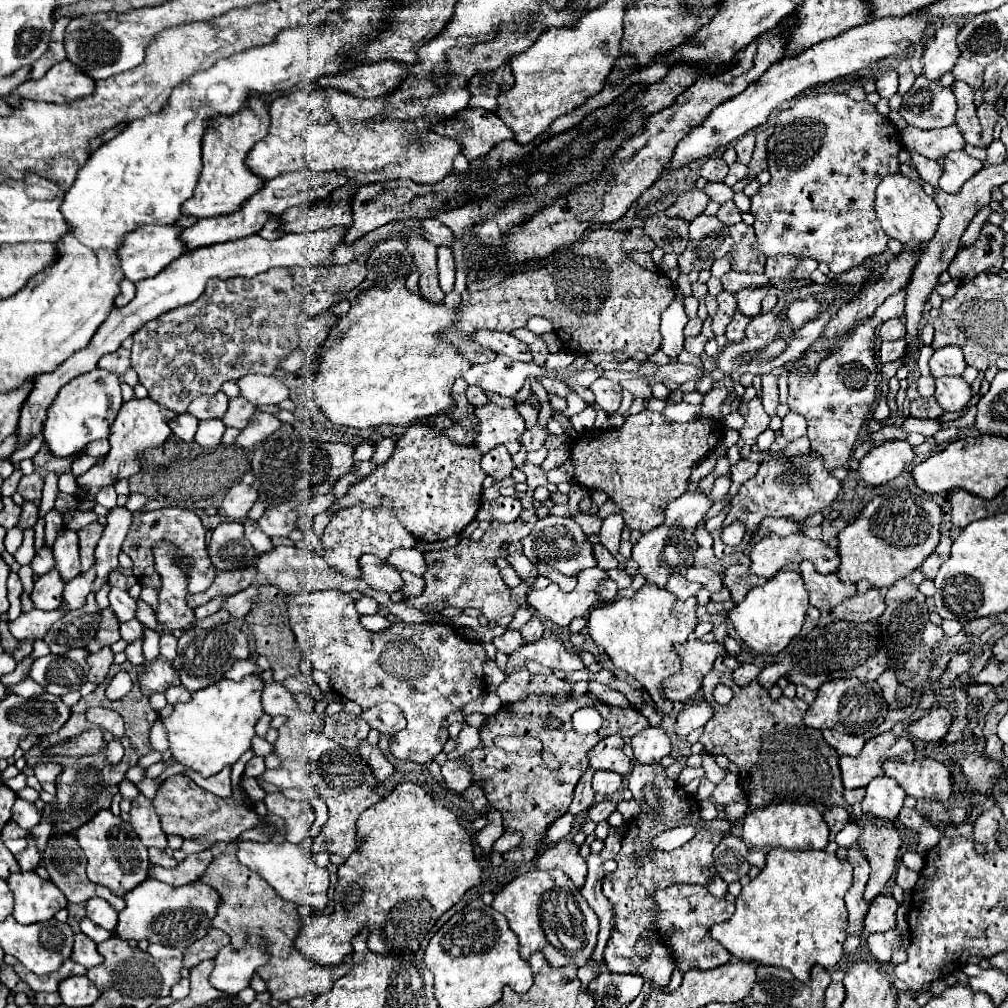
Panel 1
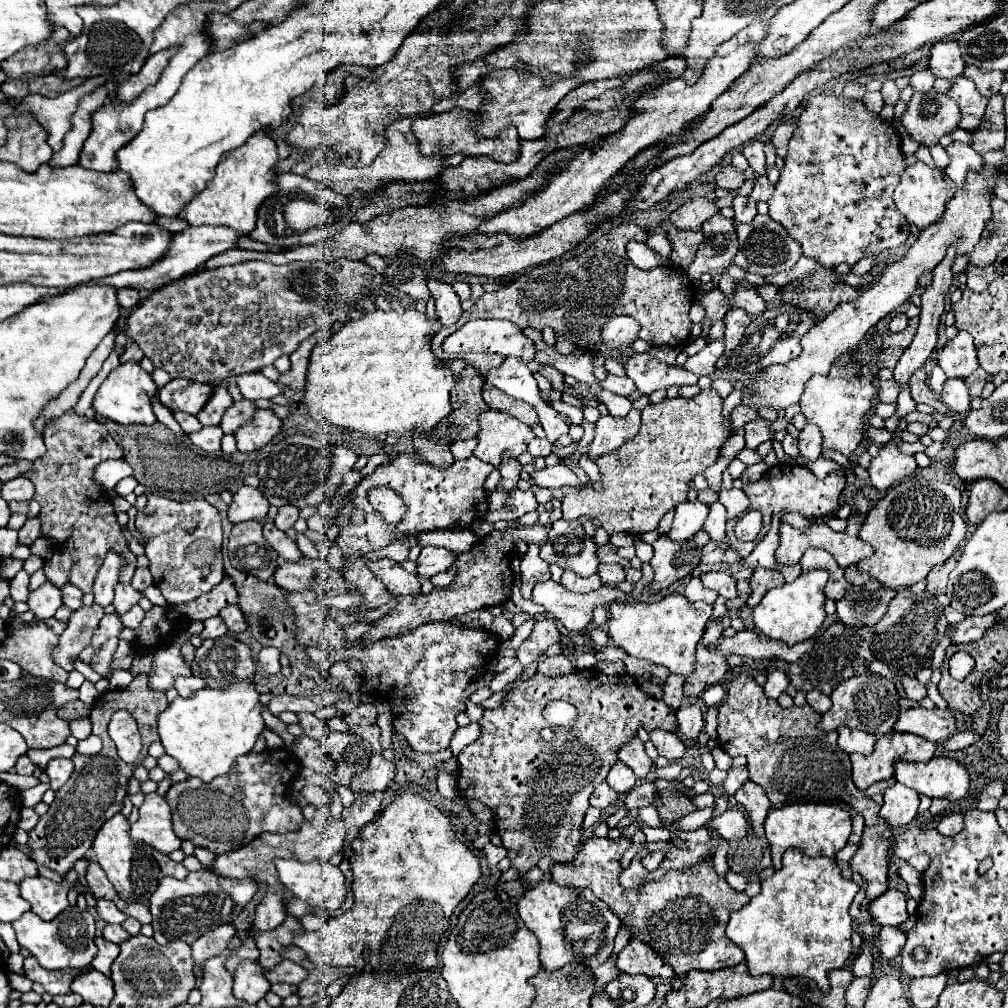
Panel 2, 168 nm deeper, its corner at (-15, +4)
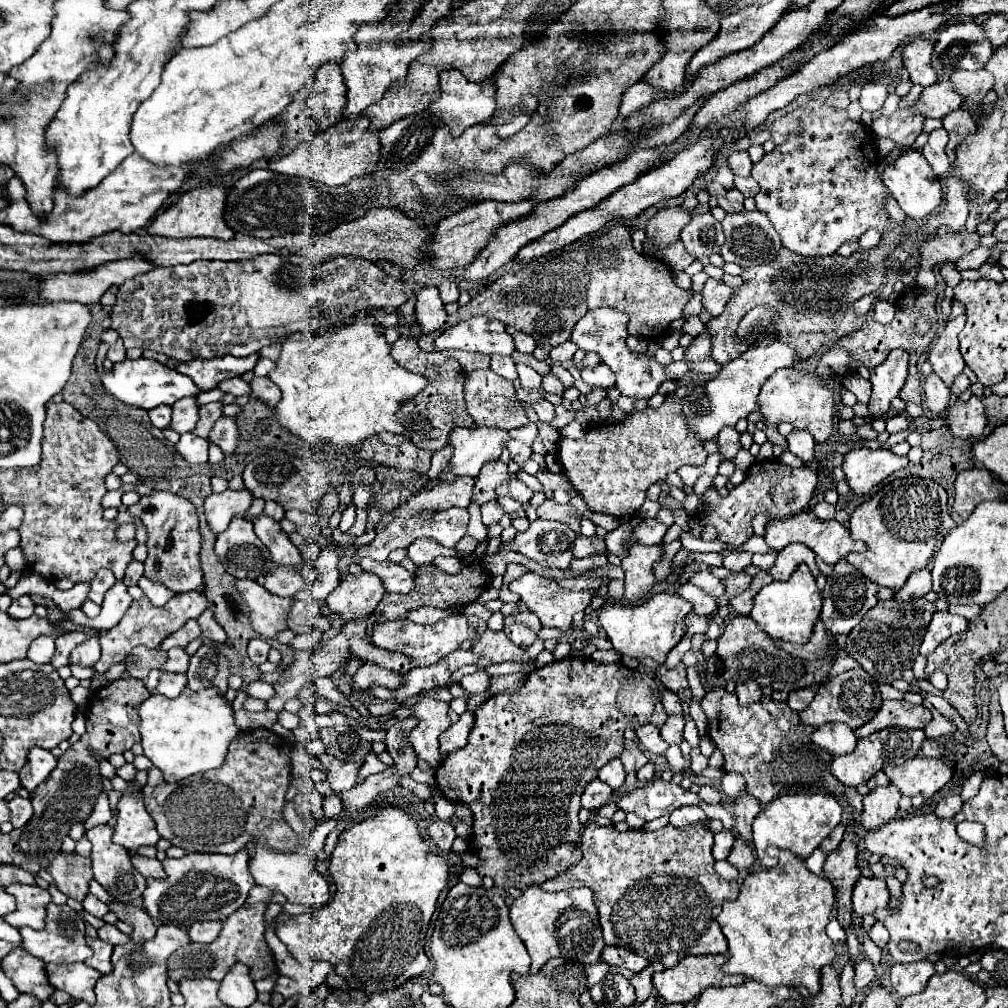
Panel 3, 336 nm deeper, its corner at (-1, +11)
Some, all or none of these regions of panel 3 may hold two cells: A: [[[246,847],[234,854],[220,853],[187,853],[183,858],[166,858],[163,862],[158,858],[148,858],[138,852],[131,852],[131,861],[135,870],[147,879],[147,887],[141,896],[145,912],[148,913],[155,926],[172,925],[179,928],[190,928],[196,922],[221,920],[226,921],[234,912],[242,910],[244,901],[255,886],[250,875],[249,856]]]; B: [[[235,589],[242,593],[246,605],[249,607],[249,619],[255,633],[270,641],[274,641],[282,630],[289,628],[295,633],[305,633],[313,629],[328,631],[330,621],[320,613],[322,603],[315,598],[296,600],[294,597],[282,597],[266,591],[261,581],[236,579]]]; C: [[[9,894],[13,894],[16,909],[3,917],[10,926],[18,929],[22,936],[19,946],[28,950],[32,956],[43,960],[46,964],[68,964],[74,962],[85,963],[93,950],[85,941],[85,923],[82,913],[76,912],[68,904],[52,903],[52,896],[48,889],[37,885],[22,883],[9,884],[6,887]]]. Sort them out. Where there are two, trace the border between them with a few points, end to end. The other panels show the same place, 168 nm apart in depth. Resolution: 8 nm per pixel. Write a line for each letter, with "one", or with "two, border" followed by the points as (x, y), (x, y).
A: two, border (163, 862), (162, 866), (166, 875), (162, 878), (150, 877), (147, 879)
B: two, border (296, 600), (291, 605), (287, 615), (286, 622), (288, 627)
C: two, border (51, 903), (46, 907), (44, 924), (40, 929), (33, 929), (29, 926), (17, 928)

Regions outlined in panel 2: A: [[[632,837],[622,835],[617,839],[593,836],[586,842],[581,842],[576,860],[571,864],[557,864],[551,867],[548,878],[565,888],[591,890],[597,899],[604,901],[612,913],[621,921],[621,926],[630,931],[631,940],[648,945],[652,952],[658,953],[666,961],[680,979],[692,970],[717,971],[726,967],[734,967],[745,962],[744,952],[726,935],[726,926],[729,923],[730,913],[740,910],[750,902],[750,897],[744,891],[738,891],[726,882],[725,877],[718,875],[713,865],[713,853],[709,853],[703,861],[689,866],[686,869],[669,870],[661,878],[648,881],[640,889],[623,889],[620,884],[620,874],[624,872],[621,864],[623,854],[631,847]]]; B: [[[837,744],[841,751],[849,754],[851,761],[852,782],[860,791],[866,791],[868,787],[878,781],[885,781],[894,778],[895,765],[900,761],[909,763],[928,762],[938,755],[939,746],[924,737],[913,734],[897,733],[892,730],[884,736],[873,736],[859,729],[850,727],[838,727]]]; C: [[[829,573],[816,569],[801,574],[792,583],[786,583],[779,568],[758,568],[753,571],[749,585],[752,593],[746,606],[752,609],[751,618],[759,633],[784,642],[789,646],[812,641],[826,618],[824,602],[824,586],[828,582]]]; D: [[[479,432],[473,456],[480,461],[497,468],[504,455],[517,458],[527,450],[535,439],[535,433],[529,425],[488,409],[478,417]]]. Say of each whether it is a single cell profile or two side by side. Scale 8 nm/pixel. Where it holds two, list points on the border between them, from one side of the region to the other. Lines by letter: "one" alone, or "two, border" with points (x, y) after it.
A: one
B: two, border (878, 737), (869, 754), (864, 755), (856, 752), (849, 754)
C: two, border (785, 584), (772, 588), (753, 609)
D: one

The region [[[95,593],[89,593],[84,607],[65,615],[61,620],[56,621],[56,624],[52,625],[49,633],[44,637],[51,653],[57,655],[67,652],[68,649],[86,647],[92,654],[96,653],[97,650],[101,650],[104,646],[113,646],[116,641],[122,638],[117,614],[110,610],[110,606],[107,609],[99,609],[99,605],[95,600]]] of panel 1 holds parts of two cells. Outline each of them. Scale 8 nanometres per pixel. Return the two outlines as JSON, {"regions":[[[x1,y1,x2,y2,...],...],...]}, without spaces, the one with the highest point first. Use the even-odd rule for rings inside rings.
{"regions":[[[89,593,84,607,65,615,52,625,44,637,51,653,57,655,68,649,86,647,96,637,103,614,95,600,95,593]],[[110,606,107,609,103,609,102,614,103,619,96,637,86,646,90,654,96,653,97,650,101,650,104,646,113,646,116,641,122,638,117,614,110,610]]]}

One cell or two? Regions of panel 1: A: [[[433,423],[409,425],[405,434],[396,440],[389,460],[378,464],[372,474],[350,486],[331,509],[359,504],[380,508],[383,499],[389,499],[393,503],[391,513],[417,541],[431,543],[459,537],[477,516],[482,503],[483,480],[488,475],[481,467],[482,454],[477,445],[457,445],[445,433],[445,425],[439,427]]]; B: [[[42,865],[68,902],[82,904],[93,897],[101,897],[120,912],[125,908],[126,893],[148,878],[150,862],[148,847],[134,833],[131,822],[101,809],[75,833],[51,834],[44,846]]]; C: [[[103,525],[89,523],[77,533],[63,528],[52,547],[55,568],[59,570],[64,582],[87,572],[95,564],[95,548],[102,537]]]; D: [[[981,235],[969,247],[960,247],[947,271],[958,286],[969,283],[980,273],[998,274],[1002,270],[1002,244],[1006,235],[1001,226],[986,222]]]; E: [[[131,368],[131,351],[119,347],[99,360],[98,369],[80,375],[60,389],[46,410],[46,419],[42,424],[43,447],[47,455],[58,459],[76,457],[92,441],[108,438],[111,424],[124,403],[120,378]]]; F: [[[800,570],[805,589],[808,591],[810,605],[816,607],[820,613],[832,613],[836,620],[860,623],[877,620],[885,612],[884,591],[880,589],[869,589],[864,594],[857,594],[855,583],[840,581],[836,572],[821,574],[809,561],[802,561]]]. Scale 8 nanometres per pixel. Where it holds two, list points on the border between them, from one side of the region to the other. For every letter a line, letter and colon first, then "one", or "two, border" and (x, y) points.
A: one
B: two, border (75, 833), (78, 844), (85, 856), (86, 875), (94, 882), (110, 888), (123, 898)
C: two, border (77, 533), (79, 565), (82, 571)
D: one
E: two, border (98, 368), (110, 370), (119, 378)
F: two, border (856, 594), (843, 599), (832, 612)

